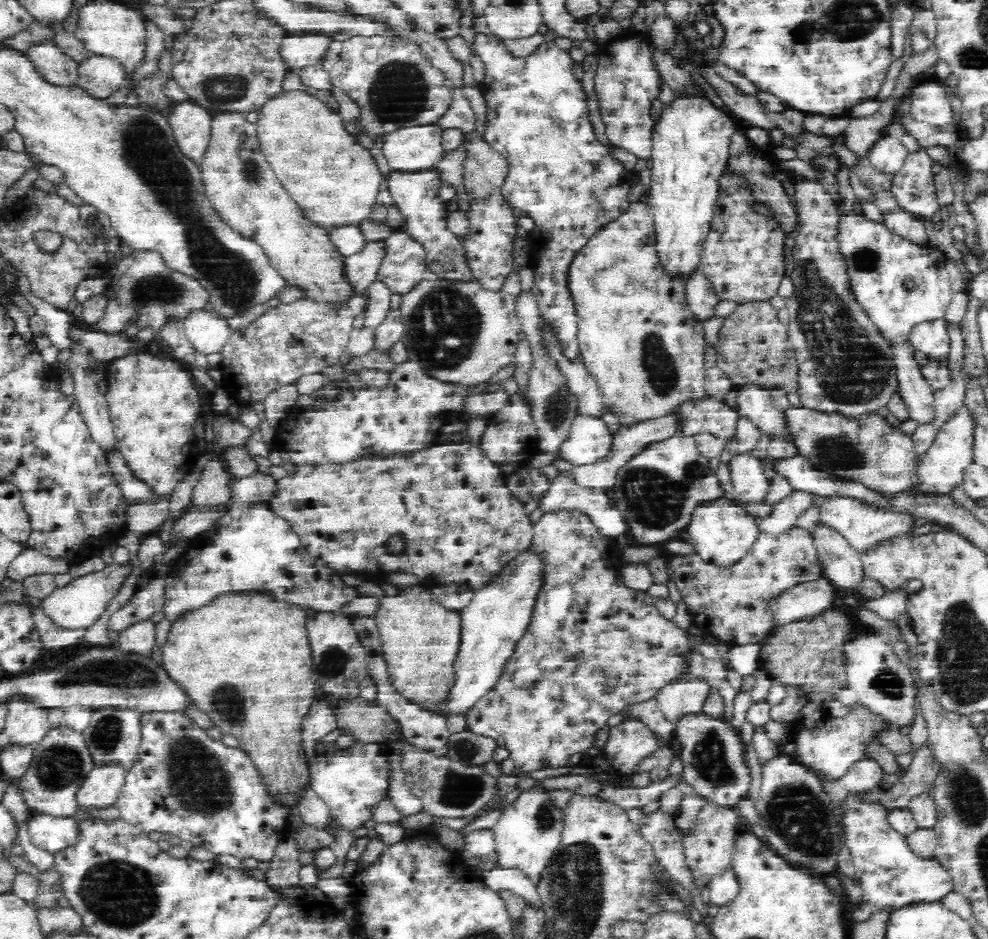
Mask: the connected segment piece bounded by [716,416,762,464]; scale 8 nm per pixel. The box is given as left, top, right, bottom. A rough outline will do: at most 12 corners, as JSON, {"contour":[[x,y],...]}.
{"contour":[[739,416],[736,438],[725,443],[716,463],[756,448],[762,431],[752,419]]}

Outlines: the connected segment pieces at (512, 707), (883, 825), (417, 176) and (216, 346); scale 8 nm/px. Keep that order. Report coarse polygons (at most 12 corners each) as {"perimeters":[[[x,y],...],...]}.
{"perimeters":[[[546,512],[542,588],[465,713],[515,768],[581,766],[685,674],[616,539]],[[844,802],[854,878],[874,908],[953,891],[937,859],[916,856],[885,808]],[[438,173],[383,176],[428,275],[470,280],[461,238],[446,224]],[[192,310],[183,325],[196,352],[222,352],[232,330],[213,310]]]}

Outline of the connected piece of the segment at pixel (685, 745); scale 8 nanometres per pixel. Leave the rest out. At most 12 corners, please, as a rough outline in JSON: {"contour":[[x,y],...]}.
{"contour":[[678,720],[680,775],[700,798],[748,795],[747,748],[730,722]]}

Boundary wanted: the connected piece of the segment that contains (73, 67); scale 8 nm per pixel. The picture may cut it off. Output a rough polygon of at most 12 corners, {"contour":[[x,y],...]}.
{"contour":[[36,42],[25,55],[44,79],[76,85],[79,62],[55,42]]}

